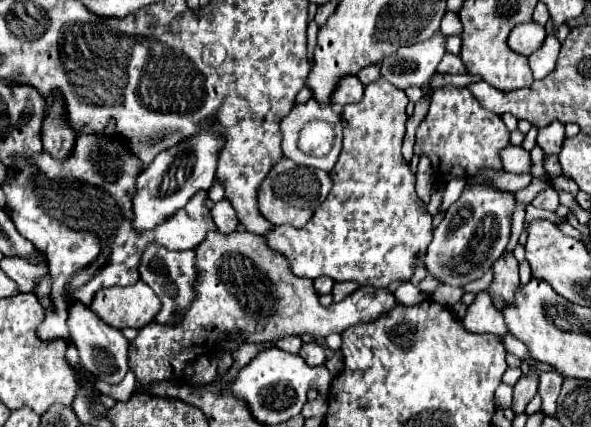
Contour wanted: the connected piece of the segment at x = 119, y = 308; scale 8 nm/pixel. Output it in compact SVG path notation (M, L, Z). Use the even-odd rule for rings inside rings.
M146 283L128 287L102 287L94 293L90 309L110 327L142 329L160 311L160 301Z

